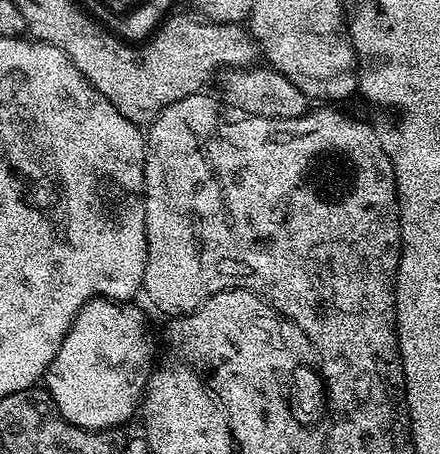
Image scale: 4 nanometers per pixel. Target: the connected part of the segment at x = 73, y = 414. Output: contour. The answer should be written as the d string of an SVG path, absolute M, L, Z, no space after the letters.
M102 298L84 303L63 337L55 357L49 362L49 370L43 376L44 386L61 416L76 427L86 427L89 431L121 427L135 415L142 402L145 385L155 367L155 347L149 344L149 327L145 324L144 313L137 307L129 306L133 305Z

